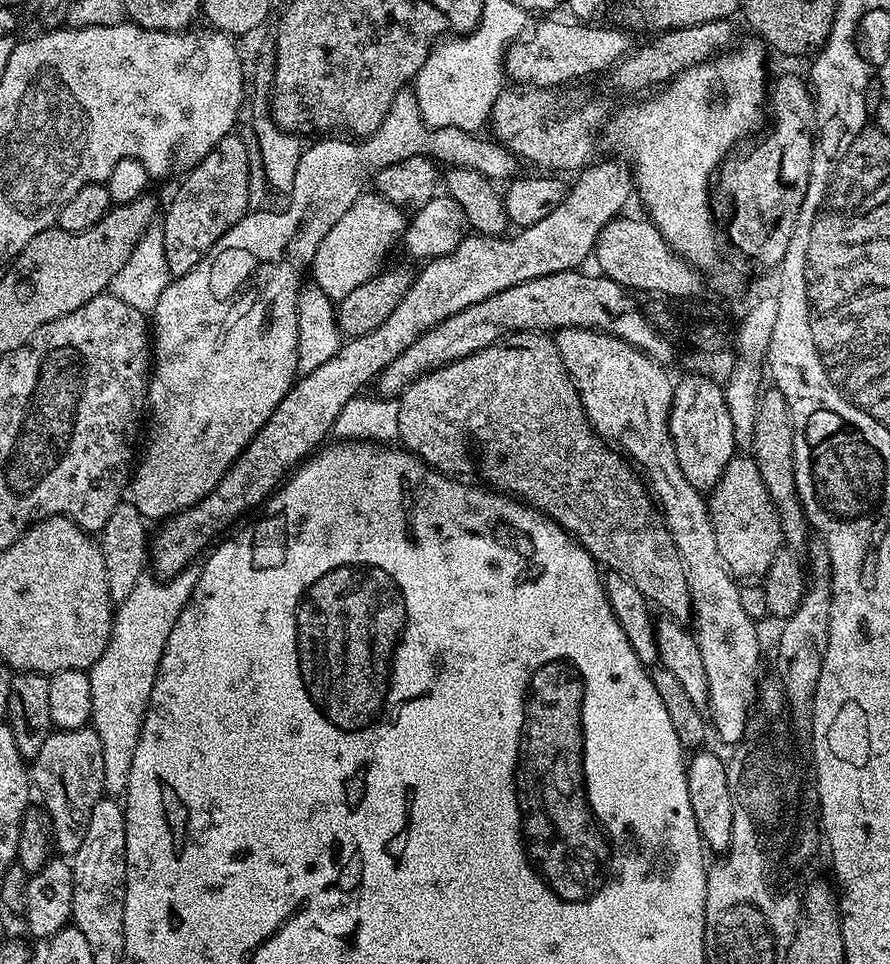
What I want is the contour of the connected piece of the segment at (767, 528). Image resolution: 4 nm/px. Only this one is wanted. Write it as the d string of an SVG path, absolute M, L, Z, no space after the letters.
M737 454L722 470L718 482L710 489L706 500L708 516L714 526L718 554L728 566L728 571L740 582L762 578L782 548L780 515L762 482L755 459L748 454Z

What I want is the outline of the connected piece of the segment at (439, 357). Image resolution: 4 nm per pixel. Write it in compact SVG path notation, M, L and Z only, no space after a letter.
M573 270L534 278L510 286L448 317L426 330L390 362L375 381L375 391L385 398L399 397L401 392L428 372L466 358L491 344L499 344L505 336L518 332L547 333L562 328L595 328L597 332L609 332L640 352L645 352L657 364L668 366L672 360L673 341L648 319L643 307L636 305L637 297L629 289L606 275L595 275L587 276L584 270Z

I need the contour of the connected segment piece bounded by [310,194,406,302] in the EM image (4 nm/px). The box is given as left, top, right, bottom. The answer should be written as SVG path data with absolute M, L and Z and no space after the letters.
M361 194L354 206L350 206L350 210L346 210L346 214L338 218L330 234L322 238L312 259L311 279L312 276L316 279L313 280L315 287L321 288L333 302L346 298L350 290L355 290L356 287L362 286L362 282L377 275L385 267L384 259L387 258L388 251L396 242L398 244L405 234L405 213L379 194L368 195Z

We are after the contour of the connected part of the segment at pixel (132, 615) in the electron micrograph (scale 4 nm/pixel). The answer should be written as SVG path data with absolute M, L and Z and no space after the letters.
M189 566L176 576L165 580L153 578L148 574L141 576L138 586L134 586L134 590L115 609L112 637L108 639L102 658L98 658L98 662L94 662L94 666L87 669L90 678L90 702L92 703L90 726L98 734L98 742L102 742L104 790L109 797L120 798L127 793L130 766L134 766L134 750L138 750L138 738L142 730L144 713L148 711L148 699L154 682L160 674L160 659L166 650L170 630L174 630L174 622L178 622L178 614L182 614L194 590L197 575L197 569Z

